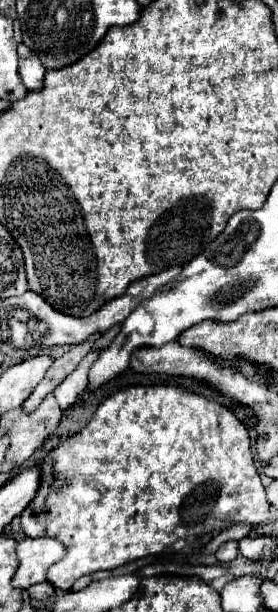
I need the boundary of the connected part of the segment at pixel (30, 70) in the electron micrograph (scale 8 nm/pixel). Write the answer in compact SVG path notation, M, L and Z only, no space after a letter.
M19 44L19 76L27 90L41 90L45 68L39 58L23 44Z

